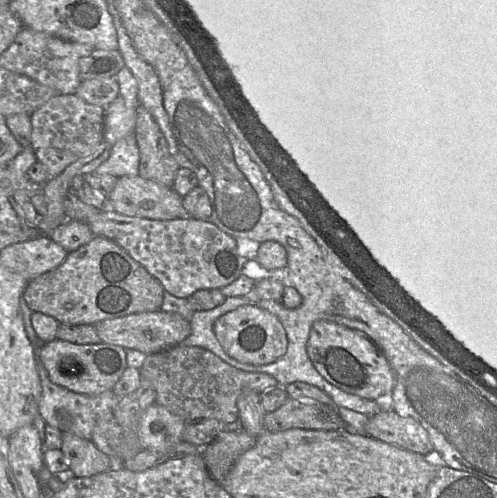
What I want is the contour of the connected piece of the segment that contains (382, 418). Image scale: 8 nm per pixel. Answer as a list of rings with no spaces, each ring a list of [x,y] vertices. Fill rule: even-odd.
[[[395,411],[369,416],[365,434],[424,456],[434,449],[428,432],[419,422],[411,417],[402,417]]]

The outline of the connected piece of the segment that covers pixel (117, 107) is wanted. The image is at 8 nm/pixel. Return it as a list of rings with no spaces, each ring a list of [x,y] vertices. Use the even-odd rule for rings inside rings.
[[[119,95],[104,111],[103,139],[113,146],[120,139],[134,134],[136,125],[136,111],[128,110],[124,100]]]

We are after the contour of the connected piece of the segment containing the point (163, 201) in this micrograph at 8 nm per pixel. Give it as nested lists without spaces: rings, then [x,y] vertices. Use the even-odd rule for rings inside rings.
[[[140,175],[119,177],[109,196],[108,207],[120,214],[153,220],[186,216],[182,196],[173,188]]]

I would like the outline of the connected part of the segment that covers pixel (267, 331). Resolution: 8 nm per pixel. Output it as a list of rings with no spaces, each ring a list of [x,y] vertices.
[[[254,304],[239,306],[221,315],[213,330],[224,351],[235,360],[252,365],[265,365],[282,357],[288,347],[286,331],[275,315]]]

